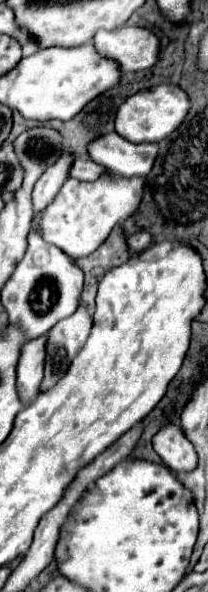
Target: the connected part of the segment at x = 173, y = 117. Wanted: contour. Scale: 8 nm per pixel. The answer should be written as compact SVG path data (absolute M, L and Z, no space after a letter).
M157 85L153 89L139 91L121 103L115 115L115 131L133 143L157 143L165 139L169 133L173 133L173 129L177 129L187 109L189 99L185 91L181 91L177 85Z

